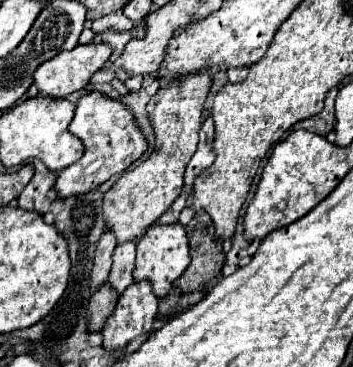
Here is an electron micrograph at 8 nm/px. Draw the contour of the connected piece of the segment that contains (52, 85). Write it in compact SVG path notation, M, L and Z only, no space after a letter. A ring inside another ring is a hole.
M85 44L85 46L75 46L69 52L57 54L55 58L43 62L41 66L37 66L35 74L33 74L33 84L39 88L39 92L43 96L49 98L65 98L67 94L73 94L81 88L85 88L89 84L89 78L103 68L103 64L109 60L111 56L111 48L107 44Z

